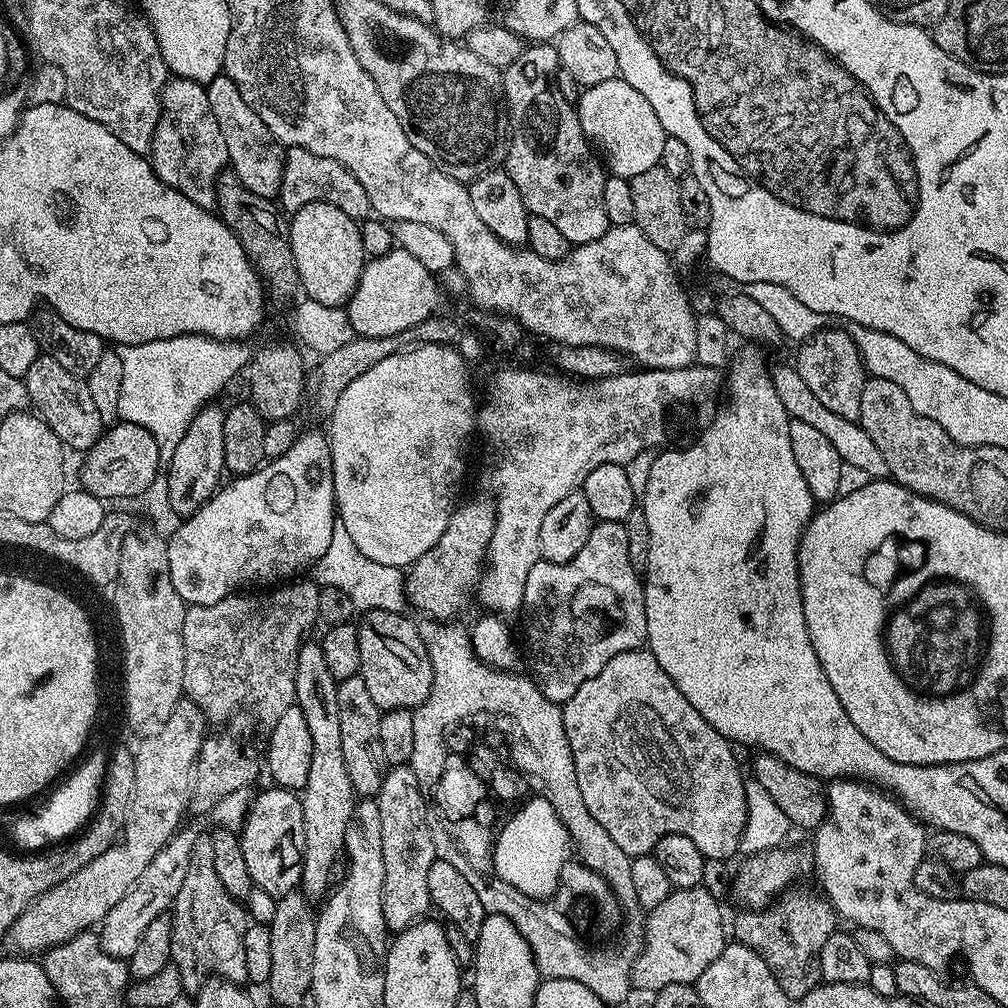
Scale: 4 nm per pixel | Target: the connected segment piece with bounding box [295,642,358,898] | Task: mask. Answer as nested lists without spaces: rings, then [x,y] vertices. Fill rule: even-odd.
[[[304,643],[298,650],[296,663],[295,707],[302,710],[306,726],[310,726],[310,743],[314,745],[314,750],[310,754],[310,775],[306,777],[306,786],[300,796],[304,823],[304,865],[299,887],[309,898],[320,895],[323,897],[329,891],[330,866],[341,859],[348,823],[358,803],[356,791],[352,789],[350,782],[350,774],[346,774],[346,757],[342,754],[342,725],[338,719],[337,683],[330,670],[326,670],[326,662],[322,659],[319,643]]]

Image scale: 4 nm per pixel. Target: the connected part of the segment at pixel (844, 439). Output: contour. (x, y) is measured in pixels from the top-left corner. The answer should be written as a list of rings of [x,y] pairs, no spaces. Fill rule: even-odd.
[[[791,363],[780,364],[771,369],[774,390],[778,390],[778,398],[782,406],[786,406],[789,417],[798,422],[810,422],[810,426],[815,426],[829,442],[834,442],[834,450],[838,450],[841,460],[850,466],[858,466],[858,470],[866,470],[869,478],[884,478],[888,476],[886,458],[882,458],[882,453],[878,446],[874,446],[874,441],[870,439],[870,434],[862,430],[862,426],[855,420],[847,420],[834,414],[826,406],[822,406],[822,401],[808,389],[806,382],[802,382],[802,374]]]

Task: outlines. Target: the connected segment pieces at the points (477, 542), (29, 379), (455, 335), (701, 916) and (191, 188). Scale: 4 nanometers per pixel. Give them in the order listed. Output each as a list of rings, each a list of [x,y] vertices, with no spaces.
[[[491,499],[468,500],[463,504],[464,501],[453,511],[442,538],[407,569],[404,578],[407,603],[416,607],[421,617],[455,621],[479,589],[496,525],[496,506]]]
[[[42,354],[34,362],[34,366],[26,370],[22,379],[28,391],[31,407],[48,423],[50,430],[54,430],[65,449],[72,451],[73,448],[74,451],[80,452],[79,454],[84,454],[98,443],[106,425],[99,416],[98,407],[94,406],[90,392],[81,377],[70,374],[70,370],[54,362],[51,354]]]
[[[435,314],[425,321],[418,322],[412,329],[404,330],[402,333],[394,334],[392,337],[366,337],[357,335],[354,340],[346,343],[346,346],[339,347],[334,353],[320,356],[316,361],[316,369],[311,369],[310,379],[307,381],[306,388],[316,399],[316,408],[324,414],[330,414],[334,410],[334,406],[338,402],[338,398],[342,398],[342,390],[346,390],[346,386],[350,386],[350,382],[354,382],[354,378],[358,378],[358,374],[366,374],[366,370],[370,370],[370,366],[374,366],[382,358],[390,358],[394,354],[403,352],[418,344],[451,344],[459,345],[460,340],[460,324],[456,320],[451,320],[443,314]]]
[[[703,886],[698,888],[677,888],[666,898],[666,902],[661,902],[654,906],[647,913],[646,927],[644,929],[644,949],[638,954],[638,958],[632,967],[632,987],[633,989],[655,994],[661,988],[671,984],[695,985],[697,978],[722,954],[726,943],[726,916],[720,913],[721,901],[716,900],[705,890]]]
[[[172,76],[160,92],[160,121],[152,139],[152,169],[163,184],[186,194],[196,204],[209,210],[216,208],[216,178],[229,167],[226,138],[210,110],[205,85]]]

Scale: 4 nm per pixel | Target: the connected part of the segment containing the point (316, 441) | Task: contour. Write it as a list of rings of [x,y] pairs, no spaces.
[[[301,431],[296,437],[294,446],[290,446],[290,450],[286,454],[282,454],[282,458],[268,460],[256,471],[237,475],[227,484],[228,481],[194,515],[181,519],[180,525],[176,528],[176,533],[172,537],[170,535],[167,537],[170,582],[174,582],[174,590],[178,590],[178,594],[184,599],[185,605],[210,606],[214,602],[222,602],[222,598],[233,595],[237,590],[247,589],[249,586],[272,586],[277,582],[287,581],[293,574],[303,573],[300,572],[303,568],[311,569],[330,547],[332,530],[338,523],[338,513],[336,510],[336,495],[334,494],[334,478],[332,477],[332,448],[328,445],[327,435],[323,431]]]

